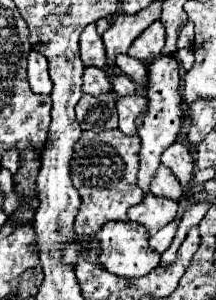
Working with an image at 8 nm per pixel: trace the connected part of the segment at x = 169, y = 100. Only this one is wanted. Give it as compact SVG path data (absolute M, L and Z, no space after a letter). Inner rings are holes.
M160 55L148 65L148 83L146 83L146 99L148 99L148 109L138 115L136 125L138 125L138 137L142 139L142 151L140 151L140 171L138 171L138 185L148 193L150 181L156 175L156 169L160 167L160 157L170 147L182 127L182 97L180 97L180 71L178 63L172 55Z

